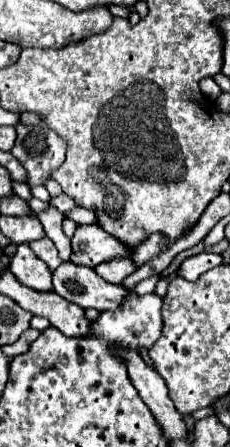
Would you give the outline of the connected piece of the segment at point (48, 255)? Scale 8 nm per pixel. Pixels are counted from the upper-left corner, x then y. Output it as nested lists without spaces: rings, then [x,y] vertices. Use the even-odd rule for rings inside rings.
[[[41,238],[41,240],[37,240],[37,242],[31,242],[29,244],[29,248],[49,266],[49,270],[53,272],[59,264],[61,264],[61,258],[59,258],[59,254],[57,254],[57,248],[55,248],[55,244],[53,244],[53,240],[51,238]]]

